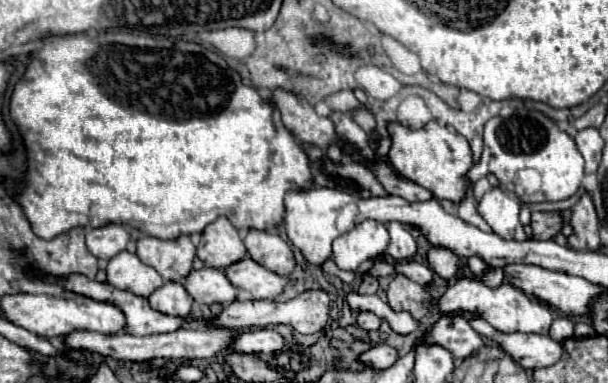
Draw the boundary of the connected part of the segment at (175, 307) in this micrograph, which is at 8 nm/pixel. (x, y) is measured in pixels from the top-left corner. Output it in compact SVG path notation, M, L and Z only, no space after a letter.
M165 283L155 293L151 293L149 303L167 315L189 315L193 301L181 283Z

